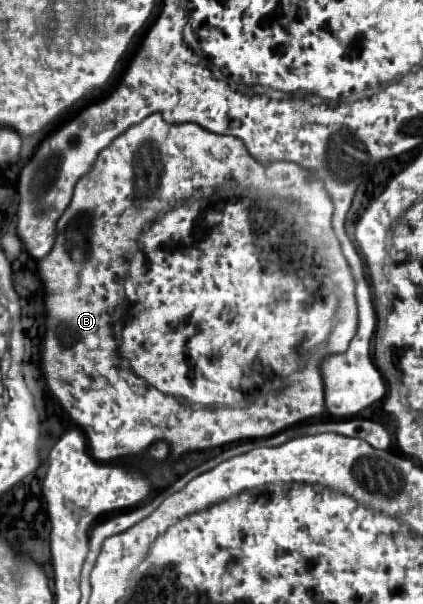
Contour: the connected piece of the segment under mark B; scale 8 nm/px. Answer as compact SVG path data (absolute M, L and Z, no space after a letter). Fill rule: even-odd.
M152 114L144 122L140 122L136 126L130 126L108 148L104 148L98 154L92 170L86 176L82 176L80 182L74 188L74 198L72 198L68 210L62 214L60 224L58 224L56 244L54 244L52 252L48 254L48 258L44 258L38 264L38 270L40 270L44 286L52 286L52 302L48 302L48 288L46 288L48 330L46 330L46 340L44 340L44 376L46 376L46 384L48 384L50 392L58 398L62 408L70 414L72 422L86 434L88 446L90 446L90 454L100 462L112 462L112 460L122 458L122 456L140 454L150 444L154 444L158 440L168 442L172 446L172 454L180 456L184 452L216 448L216 446L230 444L230 442L244 440L244 438L266 438L266 436L272 436L272 434L278 434L278 432L290 428L293 424L301 423L306 418L321 416L325 412L322 378L320 378L320 372L318 372L318 364L330 352L344 352L348 348L350 340L354 338L356 324L358 324L357 302L354 294L355 286L352 282L350 266L348 266L346 258L342 256L341 246L338 246L338 242L334 238L334 230L332 228L334 204L330 194L326 192L322 180L313 178L312 172L300 168L298 164L284 162L284 160L280 160L282 164L280 164L280 168L276 166L274 174L282 176L280 184L286 188L286 194L290 194L290 196L272 196L268 192L262 194L262 192L252 190L252 178L256 178L256 174L264 174L264 166L258 166L258 164L256 166L248 166L248 158L250 158L250 154L244 150L244 144L240 140L232 138L232 136L216 136L216 134L206 132L204 128L196 126L196 124L190 124L190 122L186 122L186 124L168 124L168 122L164 122L160 118L160 114ZM228 204L233 204L233 218L230 220L232 224L224 226L218 218L210 220L210 224L200 222L198 216L202 216L202 212L206 208L218 208L220 210L220 206L228 206ZM156 250L166 250L166 252L174 254L174 258L182 258L184 262L180 264L180 268L178 268L178 264L174 268L174 270L182 270L182 272L156 274L156 256L152 256ZM122 304L124 304L124 308L122 308L122 344L120 344L119 348L118 338L114 335L114 318L112 318L112 314ZM128 360L130 360L132 370L140 378L130 370L123 370L129 369ZM268 378L270 378L269 382L281 379L284 386L274 393L273 390L268 389L274 383L264 383ZM246 382L263 385L259 387L258 398L255 397L254 401L244 406L248 402L246 400L248 392L246 392L246 386L244 386ZM270 395L276 396L274 401L269 400Z

